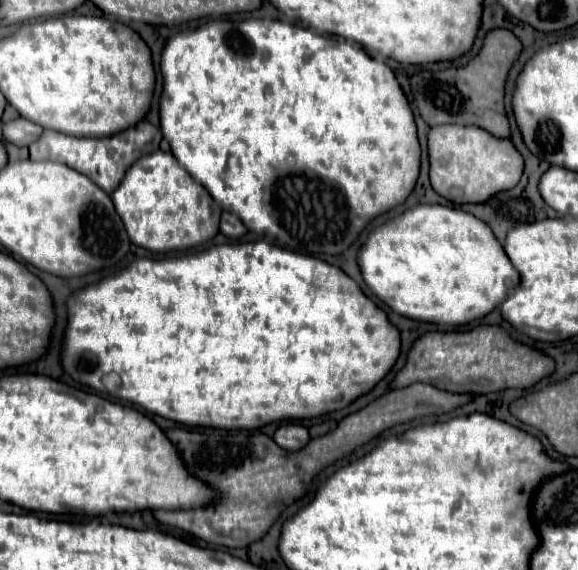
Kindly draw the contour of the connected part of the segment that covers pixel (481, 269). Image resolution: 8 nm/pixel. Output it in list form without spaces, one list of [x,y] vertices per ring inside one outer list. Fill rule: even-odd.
[[[416,205],[388,221],[384,227],[376,227],[360,249],[358,263],[366,285],[396,313],[416,321],[450,327],[468,325],[474,319],[486,317],[496,305],[510,297],[512,287],[516,289],[520,285],[520,273],[506,257],[506,251],[492,229],[472,213],[442,205]]]

